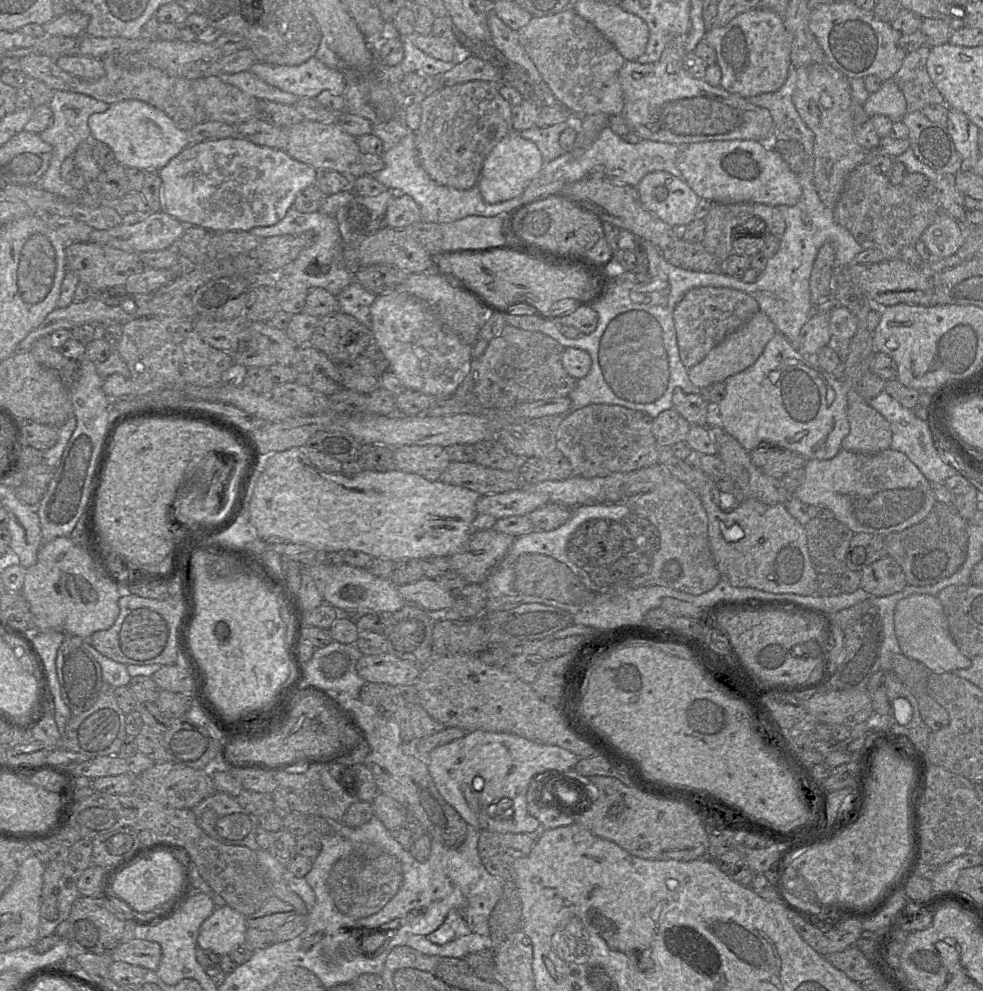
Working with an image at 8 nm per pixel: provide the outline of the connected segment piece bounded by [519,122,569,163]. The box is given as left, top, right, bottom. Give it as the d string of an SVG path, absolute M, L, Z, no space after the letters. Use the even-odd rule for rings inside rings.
M564 122L546 128L534 126L519 132L522 138L533 142L540 151L544 163L551 162L565 153L559 144L559 137L563 130L569 127Z

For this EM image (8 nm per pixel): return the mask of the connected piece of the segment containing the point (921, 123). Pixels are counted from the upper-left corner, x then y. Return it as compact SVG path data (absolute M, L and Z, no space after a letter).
M921 111L907 112L901 120L908 129L908 141L916 158L940 176L955 176L965 168L945 124L930 121Z

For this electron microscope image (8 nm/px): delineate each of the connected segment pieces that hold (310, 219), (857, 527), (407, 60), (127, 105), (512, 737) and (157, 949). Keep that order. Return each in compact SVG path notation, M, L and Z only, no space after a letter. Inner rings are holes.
M292 206L285 217L277 224L266 227L255 227L249 232L260 239L265 239L272 236L300 234L305 231L314 231L316 233L315 242L309 248L304 249L293 262L278 273L291 274L309 287L320 287L332 295L338 296L354 281L354 275L346 267L344 242L333 215L328 215L321 210L312 213L303 213Z
M841 449L831 459L812 459L806 463L805 476L793 495L807 505L829 508L834 518L854 533L887 535L922 521L936 503L930 482L902 452L886 449L877 454L861 454Z
M413 36L399 37L404 49L404 56L399 64L403 74L415 72L426 77L433 77L454 67L454 62L438 60L418 49L413 43Z
M140 100L111 104L105 112L89 116L88 126L91 140L108 145L115 161L125 168L158 172L190 143L187 131L181 130L163 111Z
M482 730L467 732L464 737L435 748L423 758L441 796L469 826L478 831L525 834L538 834L542 829L541 823L527 809L527 790L532 778L544 771L575 770L579 760L574 753L559 746L541 744L511 733ZM502 798L511 800L506 800L506 813L497 814L495 804Z
M141 934L116 947L111 952L112 961L122 961L131 965L156 971L161 961L162 950L158 943L146 940Z

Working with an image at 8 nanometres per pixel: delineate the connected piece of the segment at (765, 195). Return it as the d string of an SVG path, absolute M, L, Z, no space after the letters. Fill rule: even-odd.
M722 140L681 147L676 165L688 186L713 203L795 206L802 196L798 175L766 141Z

